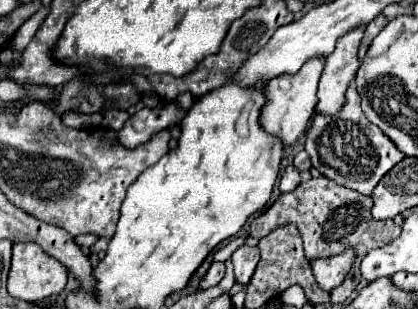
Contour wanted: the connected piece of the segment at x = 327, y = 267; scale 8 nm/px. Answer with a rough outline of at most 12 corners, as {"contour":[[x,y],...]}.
{"contour":[[352,248],[312,260],[322,290],[340,286],[354,264]]}

